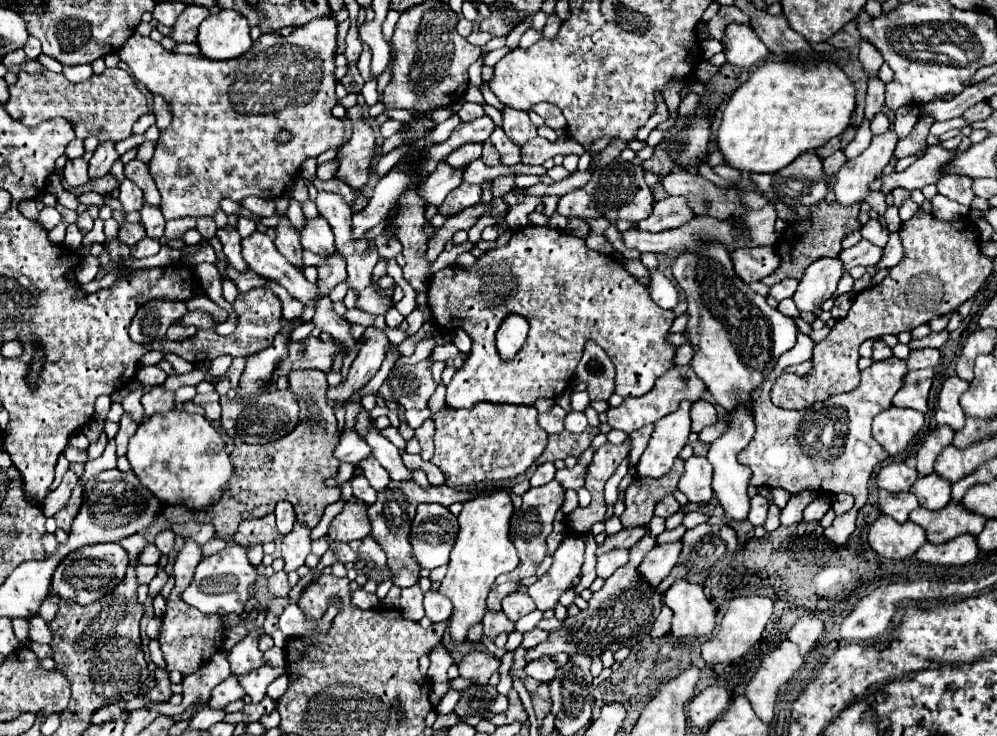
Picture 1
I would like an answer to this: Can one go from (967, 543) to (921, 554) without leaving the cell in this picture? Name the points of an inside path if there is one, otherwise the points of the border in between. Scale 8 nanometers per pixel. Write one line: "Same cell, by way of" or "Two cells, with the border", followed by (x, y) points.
Same cell, by way of (954, 548), (941, 559)

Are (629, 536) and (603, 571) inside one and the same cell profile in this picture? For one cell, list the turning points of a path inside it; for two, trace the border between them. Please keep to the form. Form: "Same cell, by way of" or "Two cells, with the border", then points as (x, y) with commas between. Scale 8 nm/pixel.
Two cells, with the border (597, 556), (602, 556), (604, 553), (607, 553), (608, 551), (613, 551), (617, 548), (629, 550)

